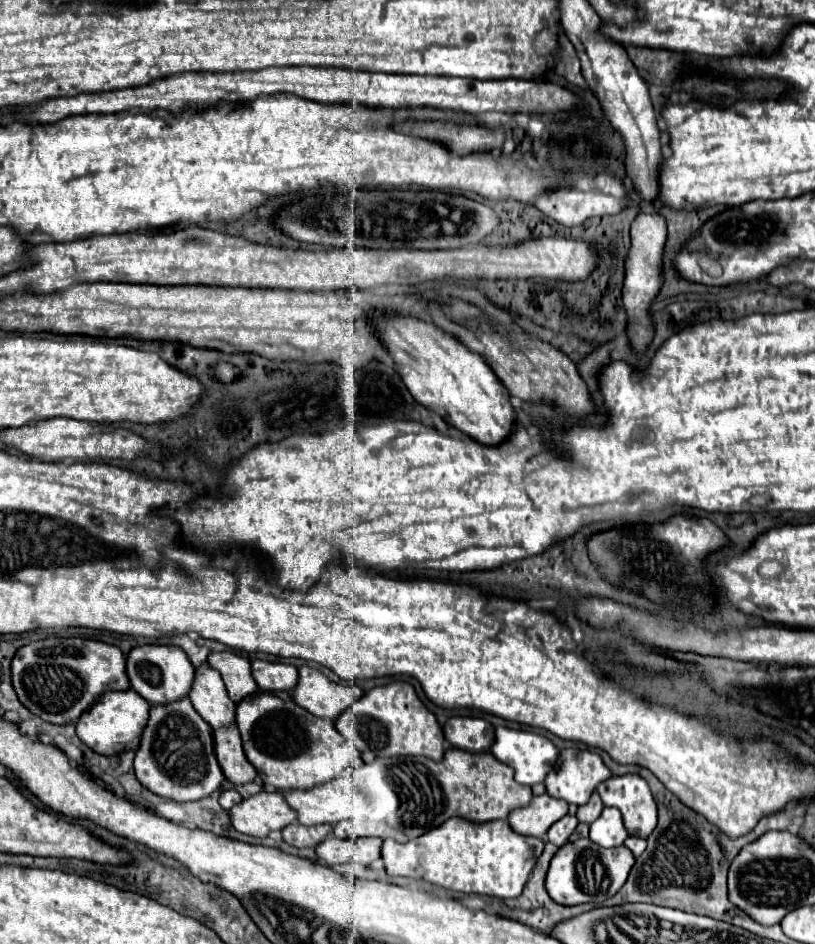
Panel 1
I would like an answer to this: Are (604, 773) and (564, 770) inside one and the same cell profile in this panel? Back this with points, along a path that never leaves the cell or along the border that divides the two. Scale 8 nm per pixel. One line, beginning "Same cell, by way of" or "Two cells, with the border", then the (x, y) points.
Same cell, by way of (586, 784), (577, 781)

